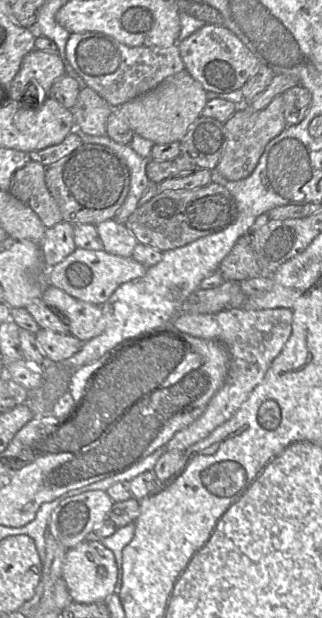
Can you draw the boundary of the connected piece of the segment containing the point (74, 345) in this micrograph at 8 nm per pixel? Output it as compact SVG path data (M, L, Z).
M39 329L35 337L46 358L53 361L65 361L76 354L84 342L71 334L61 334L49 329Z

